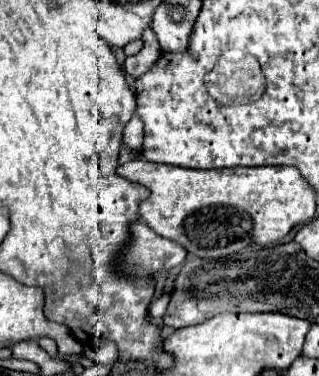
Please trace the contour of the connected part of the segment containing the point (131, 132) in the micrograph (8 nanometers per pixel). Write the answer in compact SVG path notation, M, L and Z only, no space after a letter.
M134 115L124 129L124 143L134 147L134 149L140 149L142 147L142 137L144 137L144 123L138 115Z

